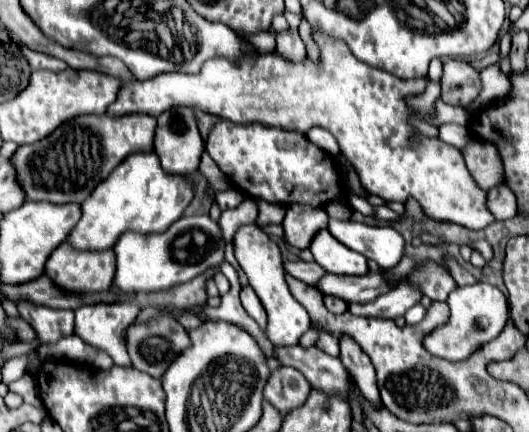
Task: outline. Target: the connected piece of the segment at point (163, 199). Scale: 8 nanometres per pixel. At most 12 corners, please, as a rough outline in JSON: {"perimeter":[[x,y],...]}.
{"perimeter":[[155,152],[131,154],[81,204],[65,242],[109,250],[161,234],[191,198]]}

